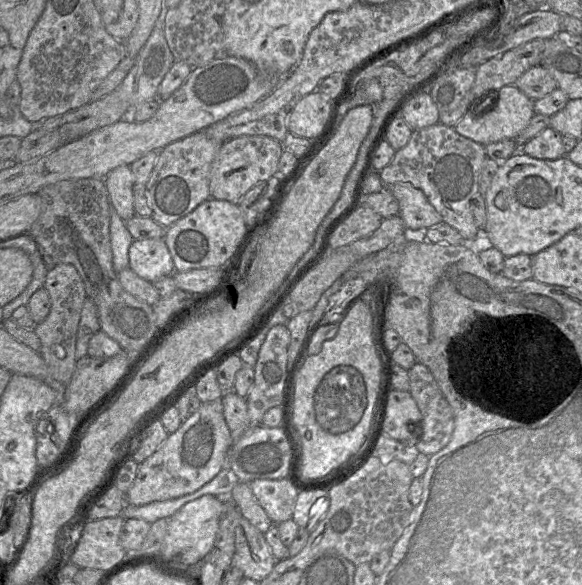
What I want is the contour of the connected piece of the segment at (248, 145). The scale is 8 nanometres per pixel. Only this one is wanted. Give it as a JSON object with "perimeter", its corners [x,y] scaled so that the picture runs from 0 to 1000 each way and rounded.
{"perimeter":[[[416,231],[387,241],[363,284],[361,337],[411,349],[433,320],[478,297],[486,258],[485,243],[455,231]]]}

